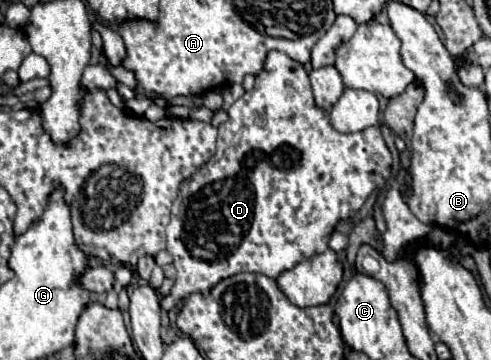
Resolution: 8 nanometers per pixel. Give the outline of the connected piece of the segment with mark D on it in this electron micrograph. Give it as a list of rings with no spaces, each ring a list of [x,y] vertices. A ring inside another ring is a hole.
[[[269,52],[267,56],[267,62],[265,62],[265,68],[263,72],[255,78],[255,88],[251,92],[245,92],[229,110],[229,120],[223,122],[219,126],[219,136],[217,136],[217,152],[213,156],[213,160],[209,160],[205,166],[201,166],[201,170],[197,172],[197,176],[191,178],[191,182],[183,182],[181,186],[181,202],[175,202],[173,204],[173,210],[171,210],[171,222],[167,226],[167,252],[173,256],[173,266],[175,266],[175,284],[171,288],[171,294],[161,298],[159,294],[159,300],[161,300],[161,306],[165,310],[171,310],[181,298],[187,298],[189,294],[193,292],[209,292],[217,282],[221,282],[223,278],[229,278],[233,274],[239,274],[239,272],[259,272],[259,274],[265,274],[269,278],[277,278],[283,270],[289,270],[293,268],[295,264],[315,256],[315,254],[321,254],[329,248],[329,236],[335,228],[335,224],[339,220],[345,220],[345,218],[351,218],[363,204],[365,200],[371,196],[373,190],[381,190],[389,176],[391,176],[391,152],[389,148],[385,146],[385,140],[379,132],[379,127],[369,127],[357,134],[341,134],[337,132],[331,122],[329,122],[329,114],[321,108],[315,106],[315,100],[313,100],[313,94],[311,94],[311,84],[309,84],[309,76],[305,72],[305,68],[291,60],[289,56],[281,54],[281,52]]]

